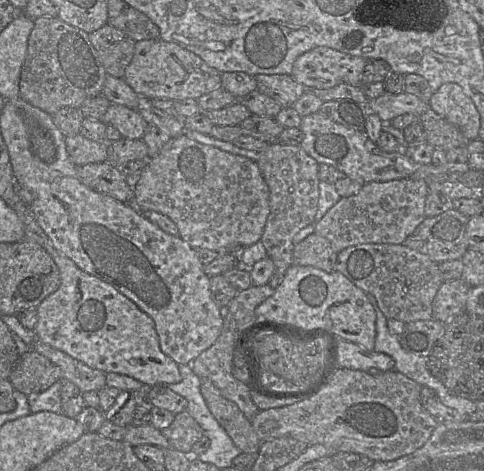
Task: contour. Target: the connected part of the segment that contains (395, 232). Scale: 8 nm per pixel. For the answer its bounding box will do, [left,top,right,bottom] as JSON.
[314,178,428,252]

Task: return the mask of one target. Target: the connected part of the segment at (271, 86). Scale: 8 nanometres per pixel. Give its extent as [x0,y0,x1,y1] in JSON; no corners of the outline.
[257,75,306,108]

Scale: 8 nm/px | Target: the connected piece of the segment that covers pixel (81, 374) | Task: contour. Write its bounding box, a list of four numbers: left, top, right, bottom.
[31,340,106,392]

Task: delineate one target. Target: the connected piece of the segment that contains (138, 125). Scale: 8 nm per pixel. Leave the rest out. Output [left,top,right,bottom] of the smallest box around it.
[103,104,148,139]

